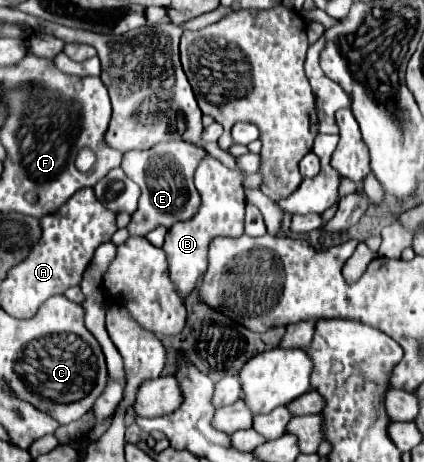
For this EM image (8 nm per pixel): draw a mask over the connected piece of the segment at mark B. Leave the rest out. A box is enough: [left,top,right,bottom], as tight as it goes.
[164,156,244,298]

